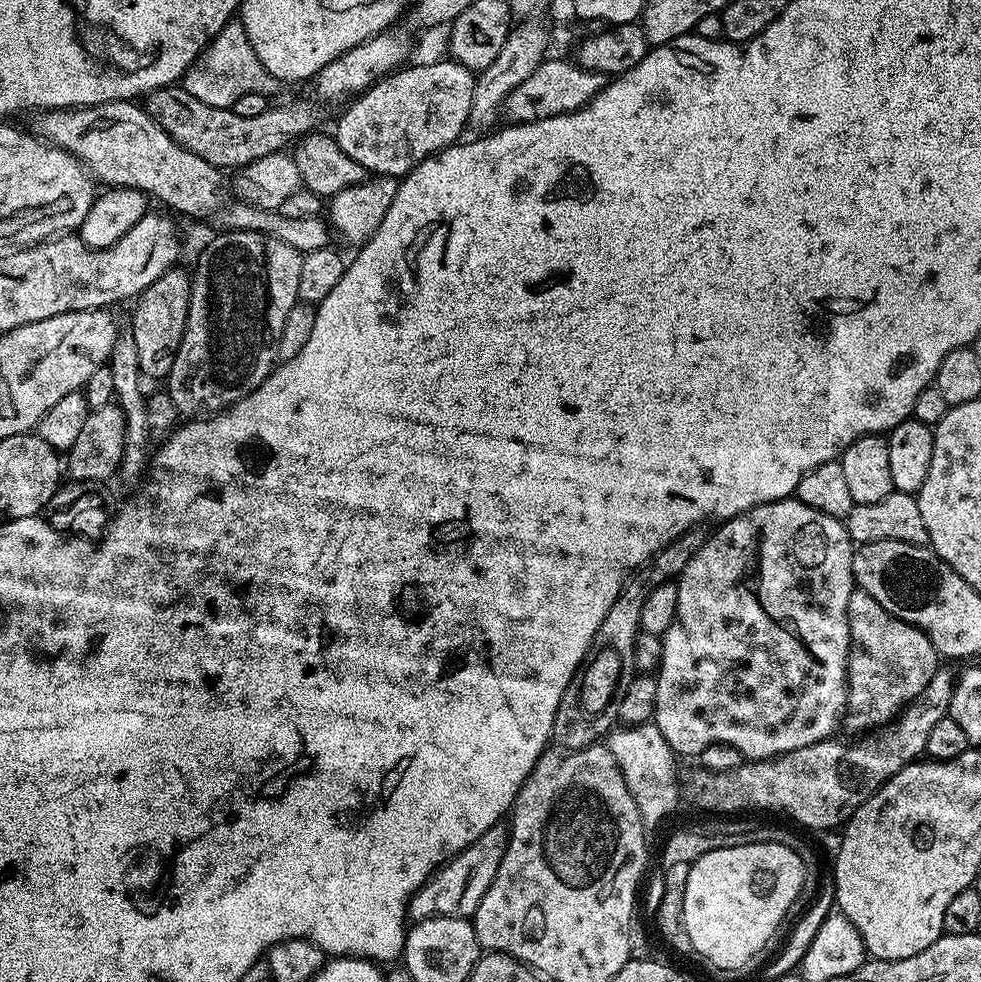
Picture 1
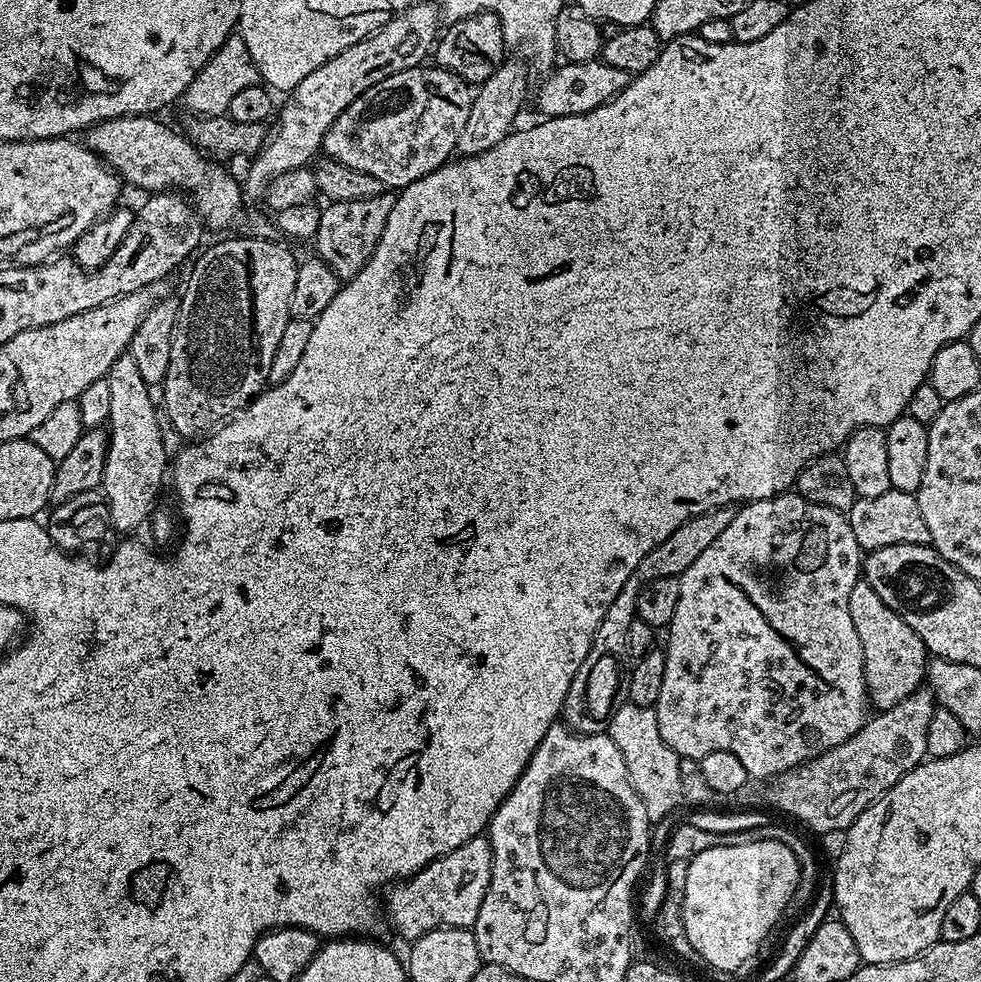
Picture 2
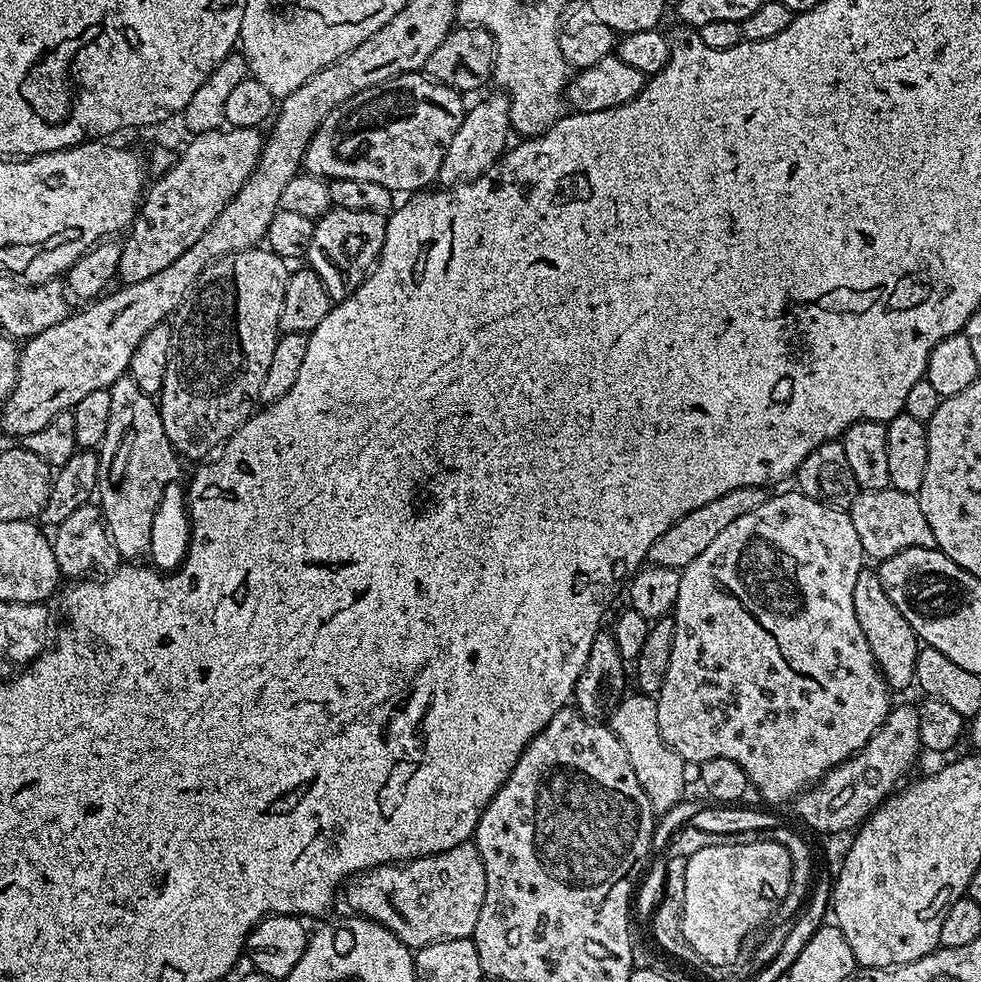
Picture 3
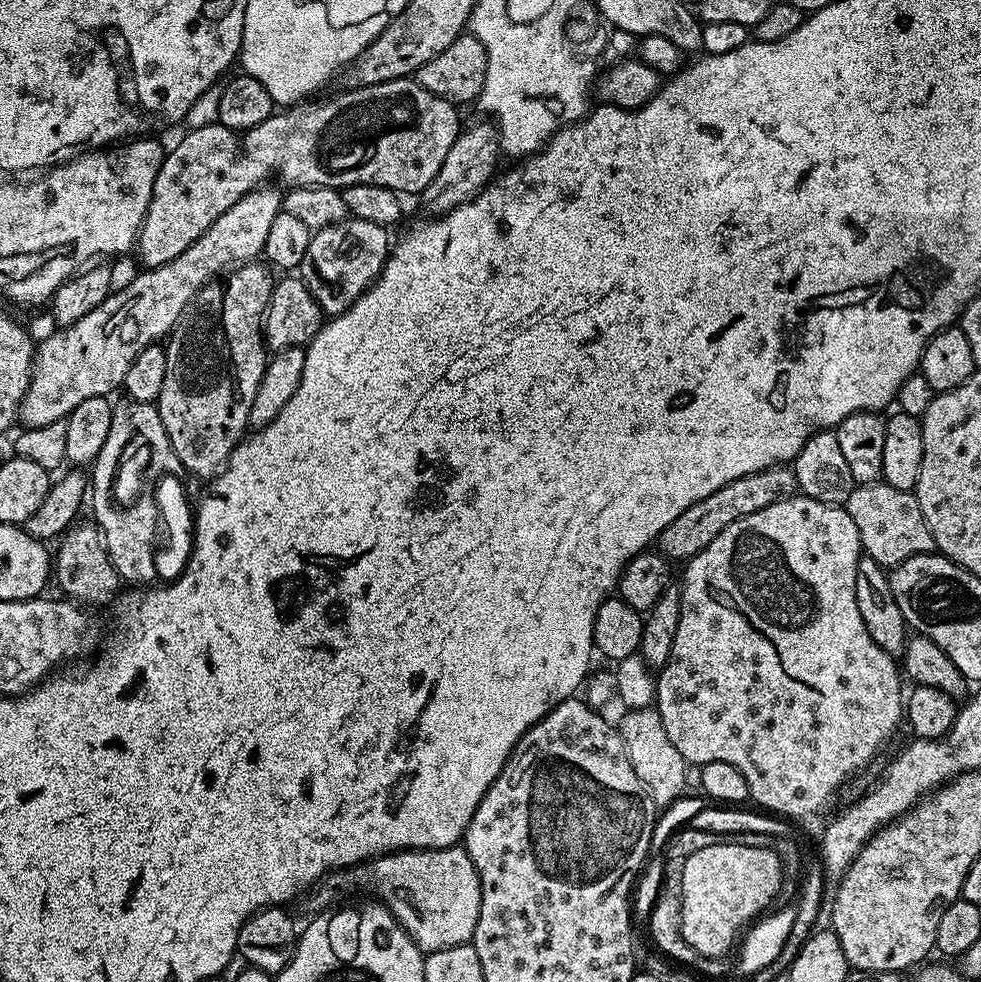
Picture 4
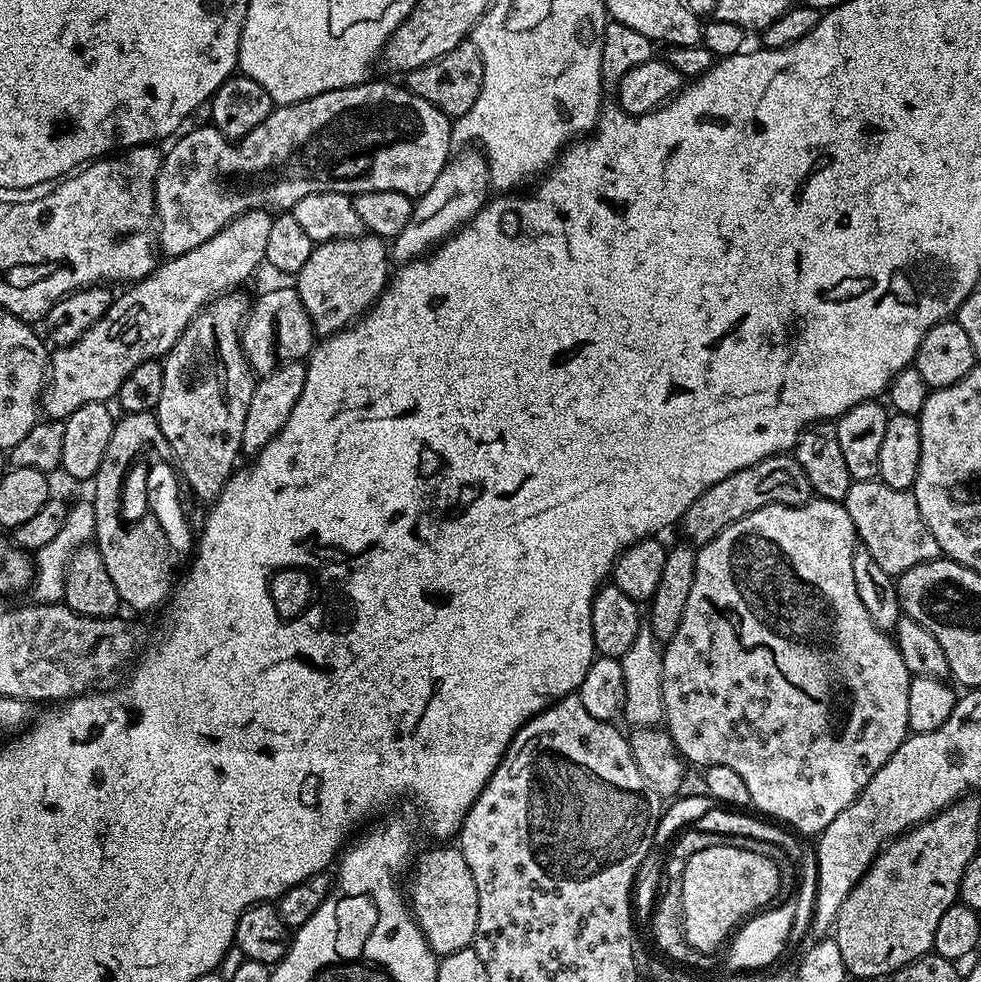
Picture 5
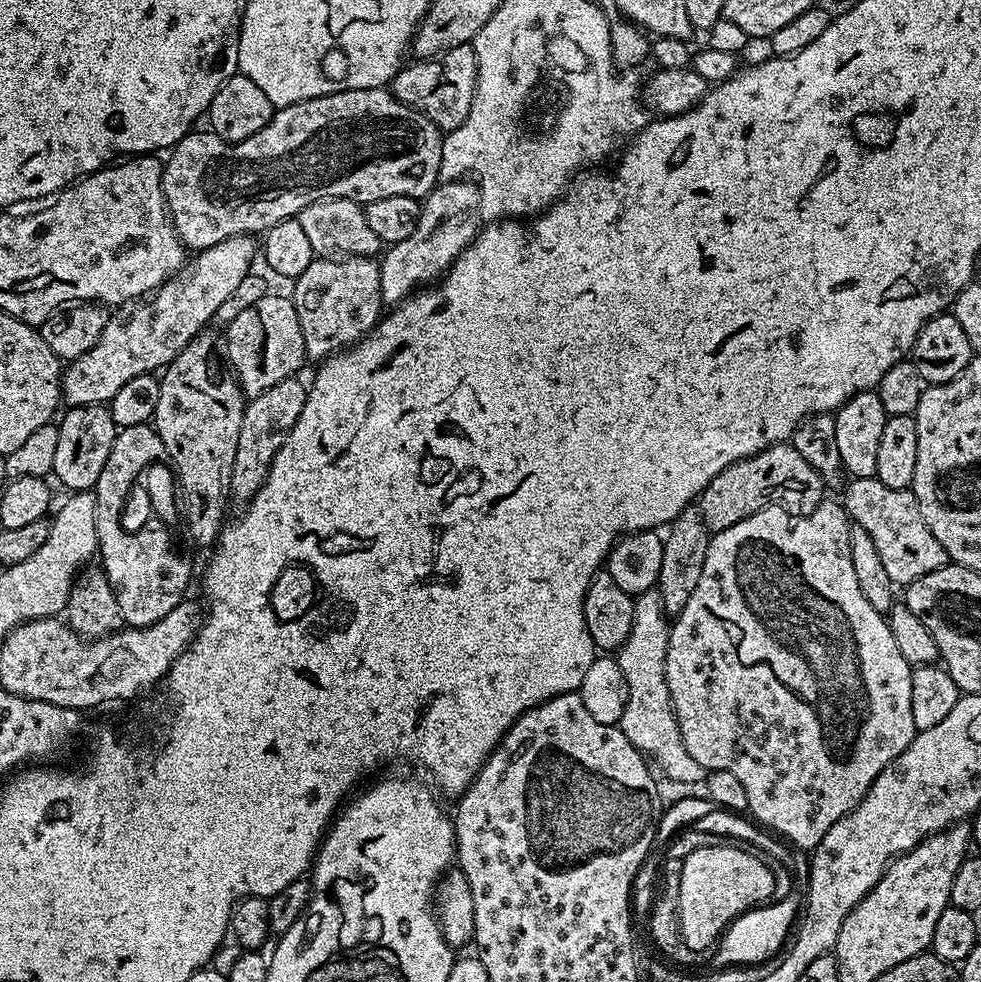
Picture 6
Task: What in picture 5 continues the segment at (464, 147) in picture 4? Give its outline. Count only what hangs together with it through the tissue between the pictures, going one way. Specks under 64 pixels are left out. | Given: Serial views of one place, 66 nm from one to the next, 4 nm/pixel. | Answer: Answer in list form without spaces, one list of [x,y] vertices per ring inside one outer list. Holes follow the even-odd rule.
[[[472,150],[457,151],[449,159],[442,174],[434,178],[434,186],[430,186],[430,190],[426,190],[415,201],[410,222],[406,222],[406,230],[398,233],[390,244],[390,256],[397,265],[419,260],[421,256],[431,253],[452,233],[471,222],[488,203],[492,182],[488,173],[488,160],[483,151],[468,151]]]

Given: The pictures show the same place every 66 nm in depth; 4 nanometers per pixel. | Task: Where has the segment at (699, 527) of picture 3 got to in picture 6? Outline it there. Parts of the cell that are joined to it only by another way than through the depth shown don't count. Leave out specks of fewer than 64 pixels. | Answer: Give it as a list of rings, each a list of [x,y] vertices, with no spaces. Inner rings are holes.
[[[785,442],[770,444],[766,450],[762,450],[758,454],[747,456],[726,466],[726,470],[722,470],[722,474],[714,477],[710,486],[706,486],[700,493],[698,507],[709,533],[715,534],[750,518],[750,514],[758,514],[758,510],[763,508],[779,506],[787,508],[795,515],[805,516],[813,512],[824,499],[826,499],[826,485],[824,479],[818,474],[818,470],[814,470],[814,466],[810,466],[810,462],[806,462],[806,458],[802,458],[802,454],[798,454],[798,450],[794,450],[791,442]]]

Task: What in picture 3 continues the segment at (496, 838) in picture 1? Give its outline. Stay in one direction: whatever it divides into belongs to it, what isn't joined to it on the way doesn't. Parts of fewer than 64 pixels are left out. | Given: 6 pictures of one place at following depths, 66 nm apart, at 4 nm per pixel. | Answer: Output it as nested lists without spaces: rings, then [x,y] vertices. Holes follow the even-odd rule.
[[[475,843],[459,844],[445,852],[435,852],[429,856],[420,856],[416,860],[405,860],[403,862],[393,862],[383,864],[377,868],[368,868],[365,872],[355,872],[349,876],[342,885],[342,891],[339,893],[339,903],[344,903],[352,912],[360,912],[361,917],[367,918],[383,928],[389,928],[397,938],[410,949],[424,948],[428,944],[433,944],[439,940],[467,940],[472,935],[474,926],[478,926],[478,913],[482,910],[482,898],[486,898],[486,866],[482,862],[482,854],[478,854]]]

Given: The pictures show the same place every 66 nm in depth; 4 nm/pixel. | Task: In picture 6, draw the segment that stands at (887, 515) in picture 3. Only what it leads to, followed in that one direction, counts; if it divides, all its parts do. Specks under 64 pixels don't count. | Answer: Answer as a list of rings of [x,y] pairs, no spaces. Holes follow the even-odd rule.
[[[871,476],[849,479],[843,492],[842,503],[849,521],[870,534],[882,557],[882,567],[894,586],[912,584],[922,578],[922,574],[930,574],[930,570],[938,570],[949,563],[946,550],[942,550],[942,542],[930,534],[930,526],[926,526],[926,518],[922,518],[922,510],[911,488],[882,486],[880,480]]]

